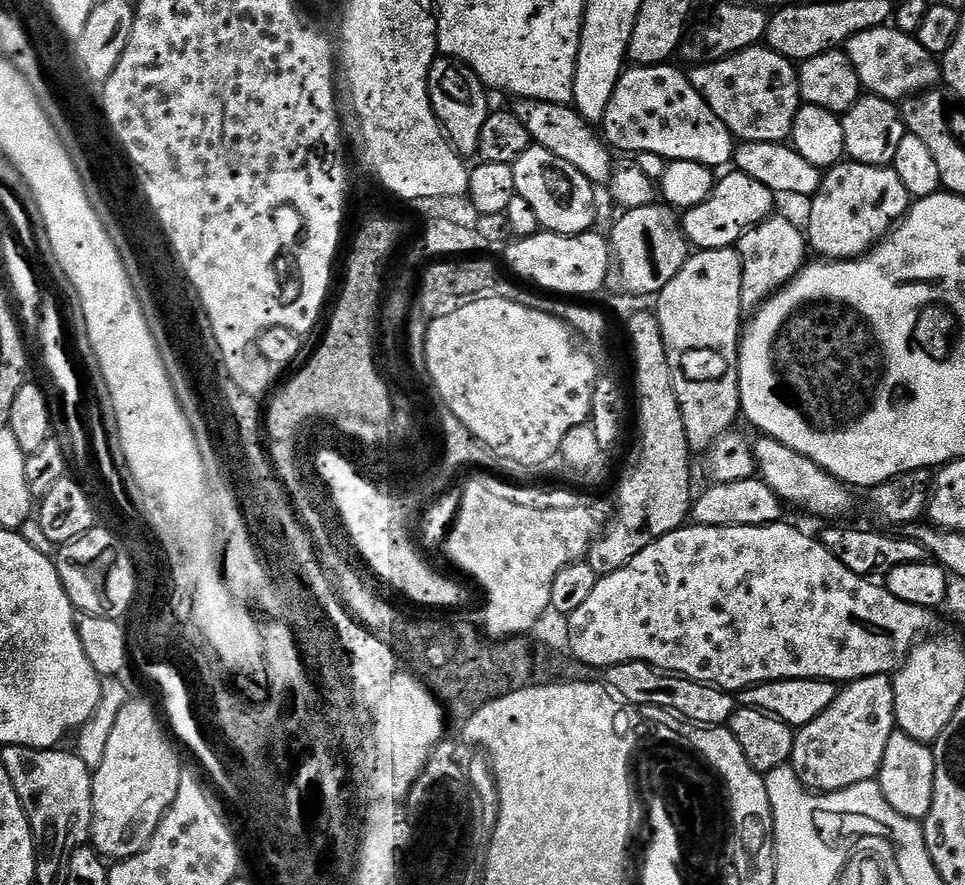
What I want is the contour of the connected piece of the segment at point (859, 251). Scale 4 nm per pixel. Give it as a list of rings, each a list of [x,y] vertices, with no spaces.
[[[841,162],[823,173],[820,188],[809,204],[812,205],[808,208],[806,239],[811,251],[826,260],[856,260],[868,255],[903,220],[910,207],[910,197],[895,168]]]

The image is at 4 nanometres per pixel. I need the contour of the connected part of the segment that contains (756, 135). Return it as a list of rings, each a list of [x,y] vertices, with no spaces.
[[[766,46],[747,48],[713,64],[701,64],[687,73],[698,94],[722,118],[740,142],[783,144],[792,135],[794,118],[802,107],[797,65]]]

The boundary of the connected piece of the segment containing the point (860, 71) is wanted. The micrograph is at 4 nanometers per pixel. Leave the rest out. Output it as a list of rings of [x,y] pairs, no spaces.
[[[895,26],[854,34],[847,42],[846,51],[860,79],[861,89],[878,98],[903,102],[909,96],[935,89],[942,80],[941,61],[920,45],[913,33],[900,32]]]

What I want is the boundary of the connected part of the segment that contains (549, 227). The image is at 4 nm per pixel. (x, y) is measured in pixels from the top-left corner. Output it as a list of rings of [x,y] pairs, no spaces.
[[[535,146],[527,148],[512,169],[516,195],[530,202],[543,231],[577,236],[595,225],[592,223],[596,220],[597,189],[588,181],[586,174],[582,174],[582,170],[574,170],[574,166],[558,158],[558,154],[550,154],[550,150]]]

